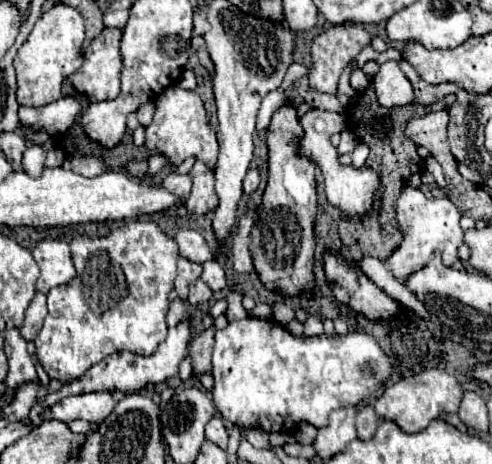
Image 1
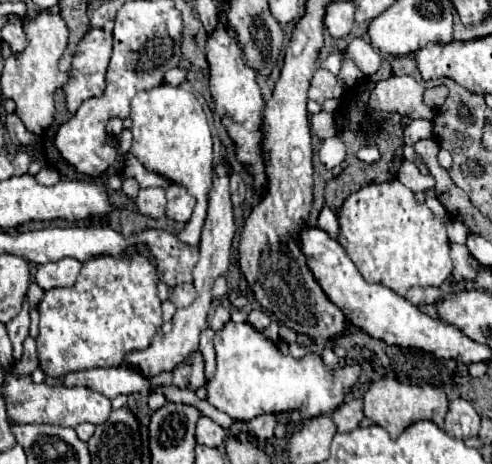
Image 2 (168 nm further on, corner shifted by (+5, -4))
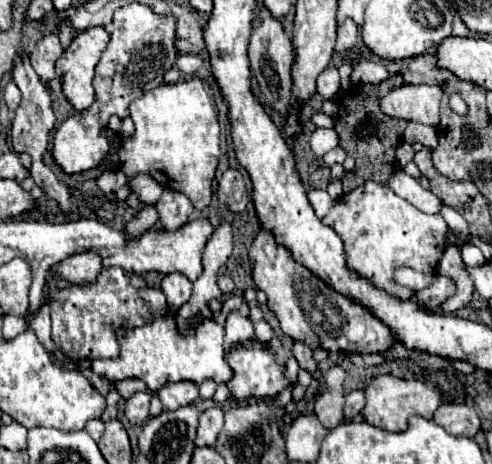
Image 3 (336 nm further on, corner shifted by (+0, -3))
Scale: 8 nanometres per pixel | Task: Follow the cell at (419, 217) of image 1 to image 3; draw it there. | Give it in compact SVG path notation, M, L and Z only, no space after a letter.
M367 181L347 195L341 195L331 211L323 217L345 245L347 265L359 275L371 279L379 289L399 297L413 299L415 291L393 281L397 269L411 267L421 273L435 273L439 257L447 247L447 223L441 215L427 215L403 197L395 195L389 185Z

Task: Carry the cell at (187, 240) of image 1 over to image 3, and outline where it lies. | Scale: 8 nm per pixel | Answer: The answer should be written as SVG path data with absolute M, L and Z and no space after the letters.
M193 79L159 85L131 101L129 111L135 123L135 133L125 139L119 149L125 175L149 173L163 187L185 193L195 209L207 209L213 199L213 179L221 147L215 103L203 81Z

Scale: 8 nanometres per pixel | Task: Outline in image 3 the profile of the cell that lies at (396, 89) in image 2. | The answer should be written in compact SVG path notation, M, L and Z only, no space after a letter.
M401 85L389 91L381 99L381 111L389 117L425 123L431 127L439 125L439 103L441 103L439 85Z

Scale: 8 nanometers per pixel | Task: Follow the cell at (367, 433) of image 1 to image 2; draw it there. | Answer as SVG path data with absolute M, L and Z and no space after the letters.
M358 398L346 400L344 404L340 404L340 406L332 412L332 422L336 424L338 432L350 432L350 430L358 428L358 424L360 424L362 418L364 418L362 400L358 400Z

